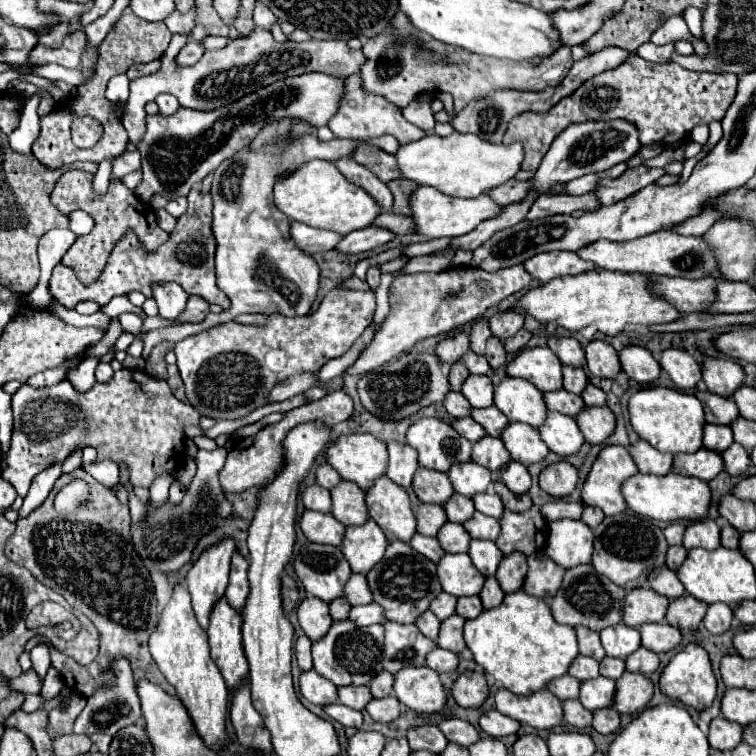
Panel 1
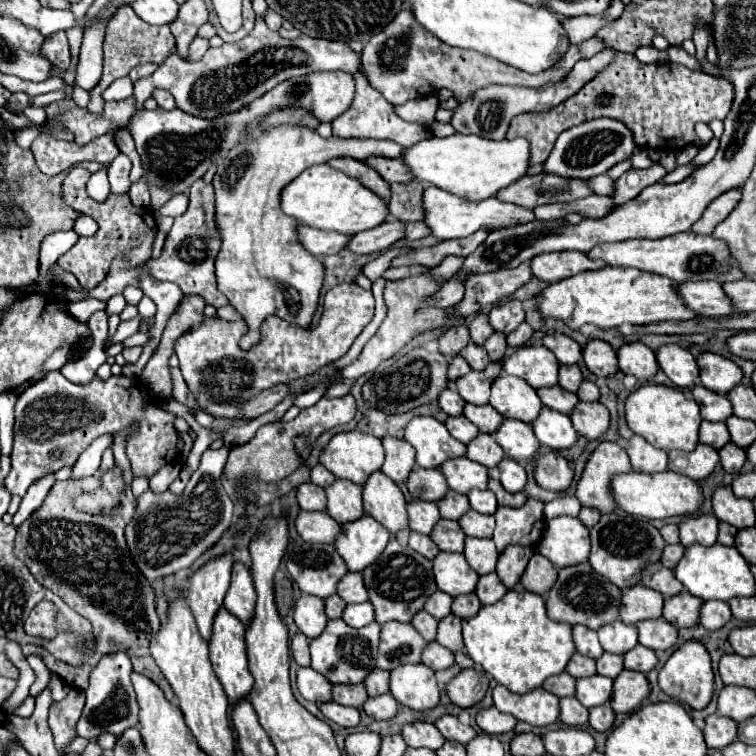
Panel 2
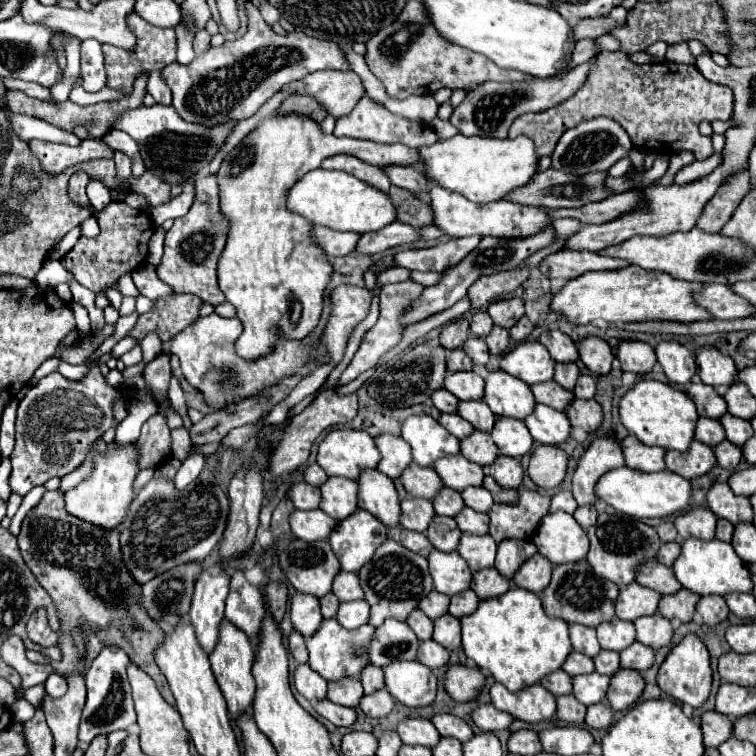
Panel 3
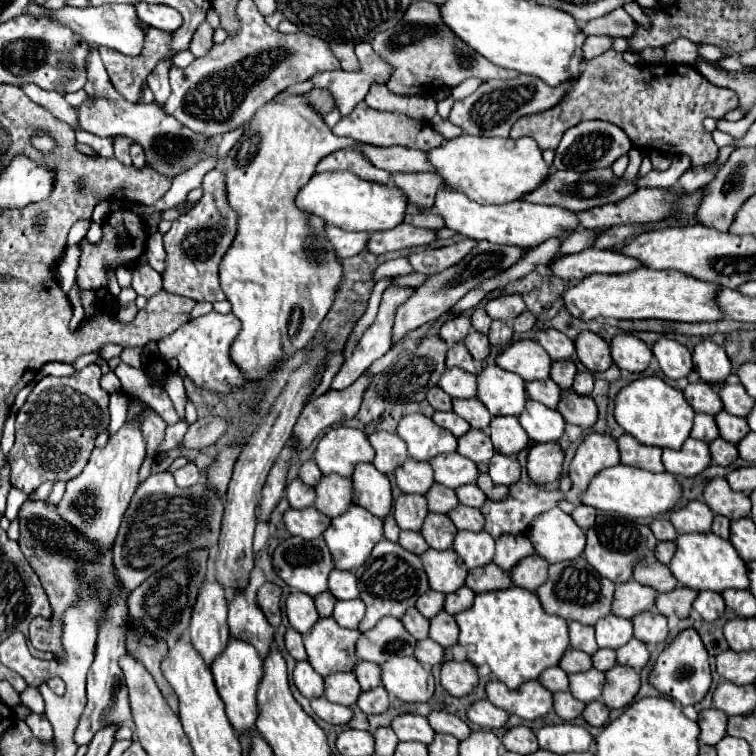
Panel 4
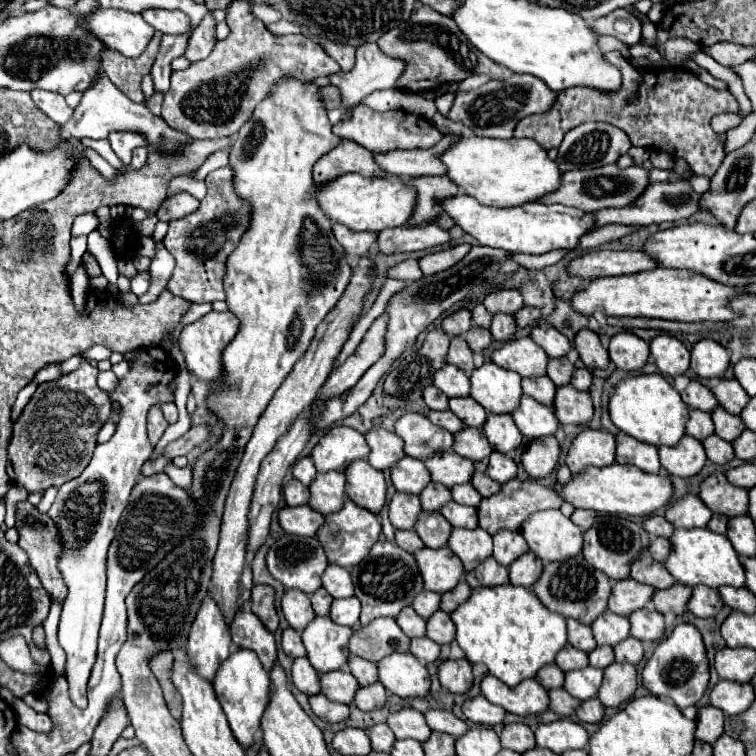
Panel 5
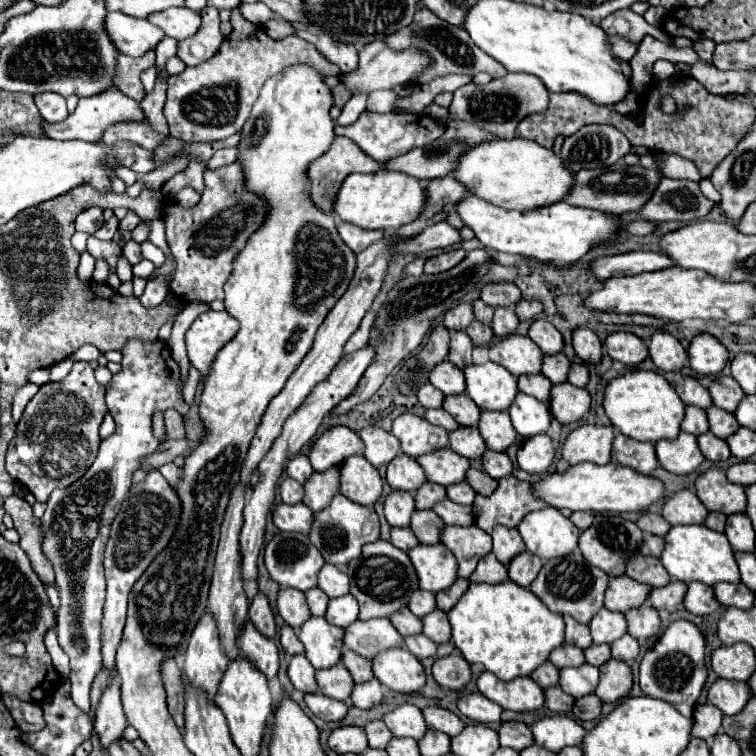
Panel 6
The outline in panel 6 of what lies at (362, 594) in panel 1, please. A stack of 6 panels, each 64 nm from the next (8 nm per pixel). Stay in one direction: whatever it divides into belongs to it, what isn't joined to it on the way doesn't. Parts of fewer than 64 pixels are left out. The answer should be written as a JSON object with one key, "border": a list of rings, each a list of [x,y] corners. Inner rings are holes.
{"border":[[[324,564],[324,568],[318,572],[318,588],[330,598],[338,598],[348,594],[350,580],[348,576],[334,564]]]}

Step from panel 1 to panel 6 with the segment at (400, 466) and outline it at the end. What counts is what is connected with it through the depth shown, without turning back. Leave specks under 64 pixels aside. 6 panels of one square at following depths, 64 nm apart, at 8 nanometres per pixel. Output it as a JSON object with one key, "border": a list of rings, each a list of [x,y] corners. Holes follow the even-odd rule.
{"border":[[[366,426],[362,430],[356,432],[360,436],[360,440],[364,442],[364,458],[372,462],[372,466],[386,466],[398,452],[400,452],[400,444],[396,440],[396,436],[392,436],[390,432],[378,428],[378,426]]]}

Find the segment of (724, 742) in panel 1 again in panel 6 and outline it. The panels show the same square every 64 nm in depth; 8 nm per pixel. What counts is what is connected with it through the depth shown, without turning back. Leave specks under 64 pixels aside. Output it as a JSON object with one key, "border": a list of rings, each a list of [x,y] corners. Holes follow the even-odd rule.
{"border":[[[696,704],[692,714],[692,736],[694,738],[714,738],[722,726],[722,712],[712,704]]]}

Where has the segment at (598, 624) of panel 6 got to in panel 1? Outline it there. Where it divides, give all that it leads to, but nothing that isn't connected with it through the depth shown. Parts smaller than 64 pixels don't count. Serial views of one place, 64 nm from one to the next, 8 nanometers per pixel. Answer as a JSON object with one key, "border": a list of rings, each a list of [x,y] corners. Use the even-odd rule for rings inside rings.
{"border":[[[620,622],[616,628],[610,626],[600,630],[600,640],[608,656],[622,660],[640,648],[640,632],[636,628],[628,628],[624,622]]]}

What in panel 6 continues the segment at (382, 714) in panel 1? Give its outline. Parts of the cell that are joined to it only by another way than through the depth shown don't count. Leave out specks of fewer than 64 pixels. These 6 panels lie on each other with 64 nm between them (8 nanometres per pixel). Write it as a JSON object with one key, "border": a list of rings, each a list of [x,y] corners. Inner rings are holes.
{"border":[[[376,678],[368,680],[368,682],[362,682],[362,684],[356,684],[352,694],[350,694],[350,700],[356,708],[372,708],[376,704],[380,704],[382,700],[382,690],[380,690],[380,682]]]}

